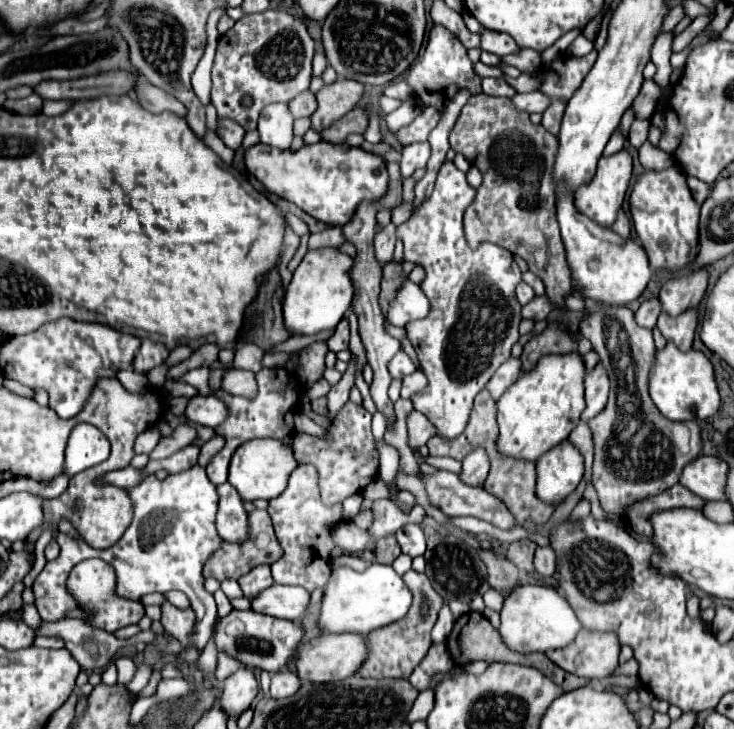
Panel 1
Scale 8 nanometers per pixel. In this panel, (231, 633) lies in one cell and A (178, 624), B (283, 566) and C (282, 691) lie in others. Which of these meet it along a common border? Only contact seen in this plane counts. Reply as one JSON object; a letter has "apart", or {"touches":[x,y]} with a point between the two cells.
{"A":"apart","B":"apart","C":{"touches":[279,671]}}

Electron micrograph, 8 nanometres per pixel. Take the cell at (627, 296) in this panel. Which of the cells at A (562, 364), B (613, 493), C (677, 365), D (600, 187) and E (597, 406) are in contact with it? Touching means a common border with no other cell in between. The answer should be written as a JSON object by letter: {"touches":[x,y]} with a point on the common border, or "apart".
{"A":"apart","B":{"touches":[607,304]},"C":"apart","D":{"touches":[586,215]},"E":"apart"}

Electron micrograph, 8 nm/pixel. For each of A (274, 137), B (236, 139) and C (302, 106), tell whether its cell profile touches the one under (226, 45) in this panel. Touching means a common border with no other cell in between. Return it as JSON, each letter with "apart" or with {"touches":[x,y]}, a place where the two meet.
{"A":{"touches":[264,108]},"B":{"touches":[234,121]},"C":{"touches":[296,95]}}

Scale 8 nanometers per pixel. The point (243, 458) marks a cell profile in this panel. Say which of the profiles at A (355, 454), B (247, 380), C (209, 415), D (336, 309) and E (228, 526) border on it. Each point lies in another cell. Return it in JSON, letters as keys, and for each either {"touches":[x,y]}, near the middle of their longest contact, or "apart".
{"A":{"touches":[293,456]},"B":"apart","C":"apart","D":"apart","E":{"touches":[235,489]}}

